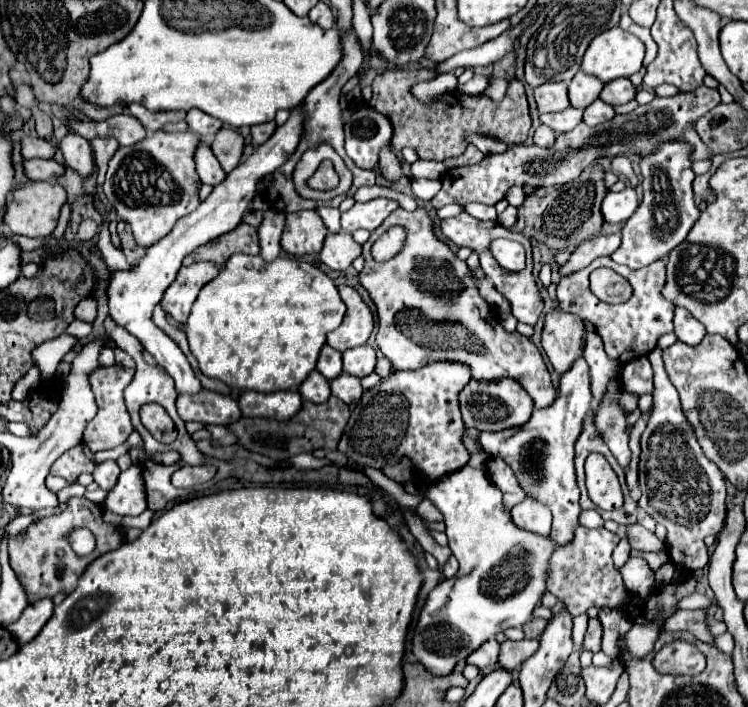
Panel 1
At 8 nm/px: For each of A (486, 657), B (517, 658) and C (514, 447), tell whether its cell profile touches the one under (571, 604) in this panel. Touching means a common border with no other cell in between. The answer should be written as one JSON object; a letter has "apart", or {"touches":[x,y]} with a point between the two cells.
{"A":"apart","B":"apart","C":{"touches":[570,538]}}

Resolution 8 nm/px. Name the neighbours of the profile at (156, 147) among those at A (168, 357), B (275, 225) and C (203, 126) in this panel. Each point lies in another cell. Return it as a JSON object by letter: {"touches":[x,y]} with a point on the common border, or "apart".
{"A":{"touches":[173,226]},"B":"apart","C":{"touches":[195,133]}}

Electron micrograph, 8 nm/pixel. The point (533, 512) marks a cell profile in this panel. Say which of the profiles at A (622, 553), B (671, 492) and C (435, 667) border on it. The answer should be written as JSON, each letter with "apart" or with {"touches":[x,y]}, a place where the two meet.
{"A":"apart","B":"apart","C":{"touches":[525,528]}}

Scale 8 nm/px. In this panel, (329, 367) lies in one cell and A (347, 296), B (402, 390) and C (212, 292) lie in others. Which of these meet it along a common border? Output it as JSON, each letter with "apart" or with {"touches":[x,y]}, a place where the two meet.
{"A":{"touches":[333,348]},"B":"apart","C":{"touches":[318,356]}}

